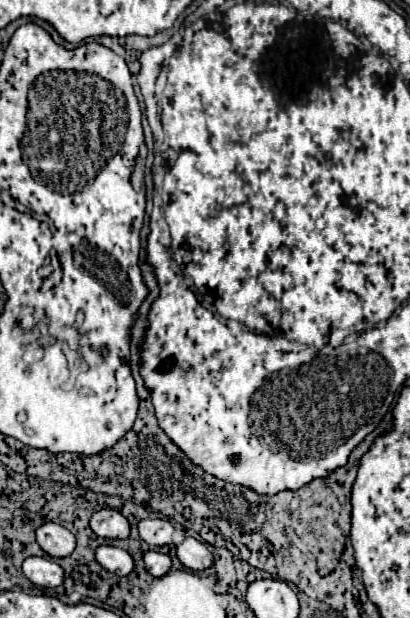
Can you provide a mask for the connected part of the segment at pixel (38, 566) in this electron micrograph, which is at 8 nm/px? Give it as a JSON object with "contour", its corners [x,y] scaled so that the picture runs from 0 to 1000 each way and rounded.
{"contour":[[[68,900],[54,909],[54,926],[88,948],[137,951],[156,942],[156,922],[137,909],[93,900]]]}

